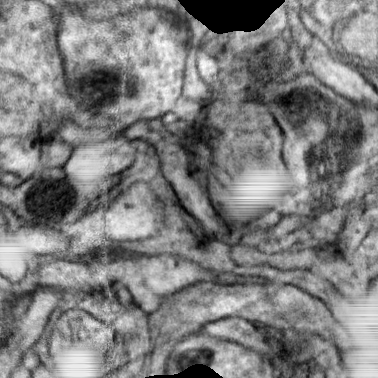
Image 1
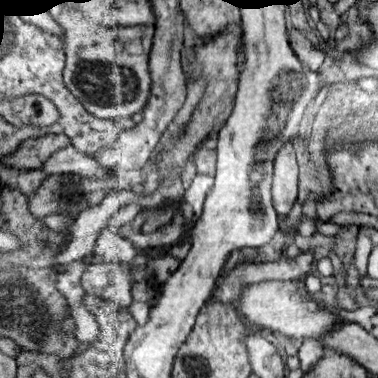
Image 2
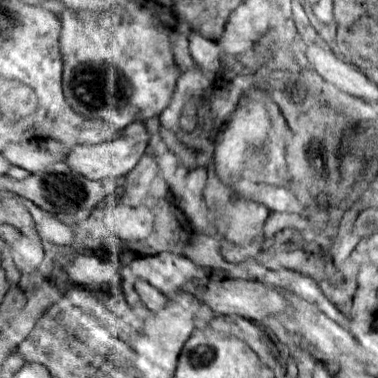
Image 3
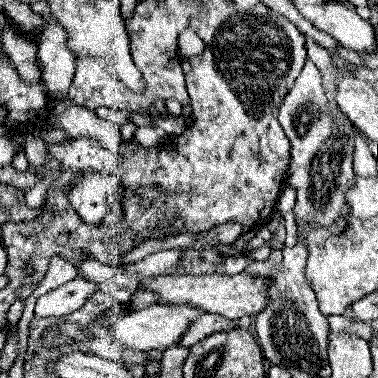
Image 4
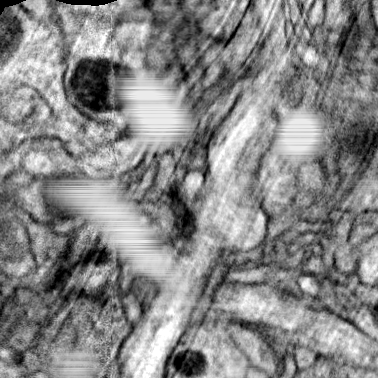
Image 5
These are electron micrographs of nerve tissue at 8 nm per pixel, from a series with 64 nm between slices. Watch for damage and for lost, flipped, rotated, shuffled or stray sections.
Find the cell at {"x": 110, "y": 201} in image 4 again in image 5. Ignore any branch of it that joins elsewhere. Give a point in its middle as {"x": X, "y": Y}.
{"x": 117, "y": 158}

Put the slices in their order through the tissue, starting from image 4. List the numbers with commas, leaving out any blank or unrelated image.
4, 1, 3, 5, 2

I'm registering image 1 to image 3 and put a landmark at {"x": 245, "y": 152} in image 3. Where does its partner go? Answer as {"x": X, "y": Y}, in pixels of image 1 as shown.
{"x": 242, "y": 160}

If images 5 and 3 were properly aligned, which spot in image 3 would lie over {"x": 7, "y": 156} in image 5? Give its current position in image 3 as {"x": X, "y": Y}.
{"x": 4, "y": 156}

